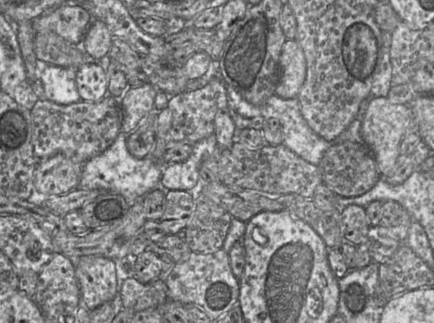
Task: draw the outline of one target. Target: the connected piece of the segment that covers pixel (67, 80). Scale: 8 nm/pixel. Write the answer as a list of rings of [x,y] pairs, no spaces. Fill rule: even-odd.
[[[54,65],[40,67],[40,80],[44,88],[42,99],[59,105],[69,105],[81,100],[76,86],[76,69]]]

